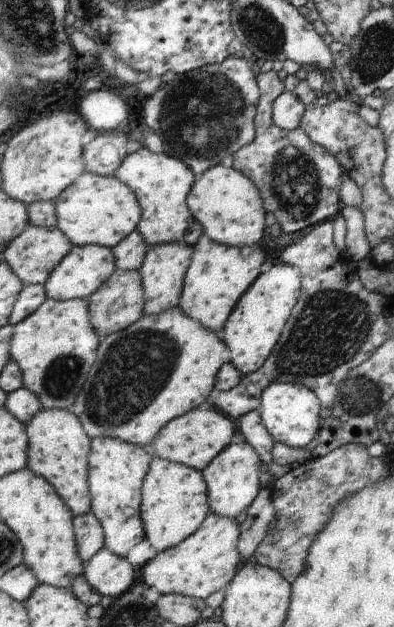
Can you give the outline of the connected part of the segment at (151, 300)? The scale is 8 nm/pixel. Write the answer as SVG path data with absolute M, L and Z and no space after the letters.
M180 241L150 247L140 269L145 286L145 314L158 315L158 313L164 313L168 309L179 307L193 253L193 246Z

